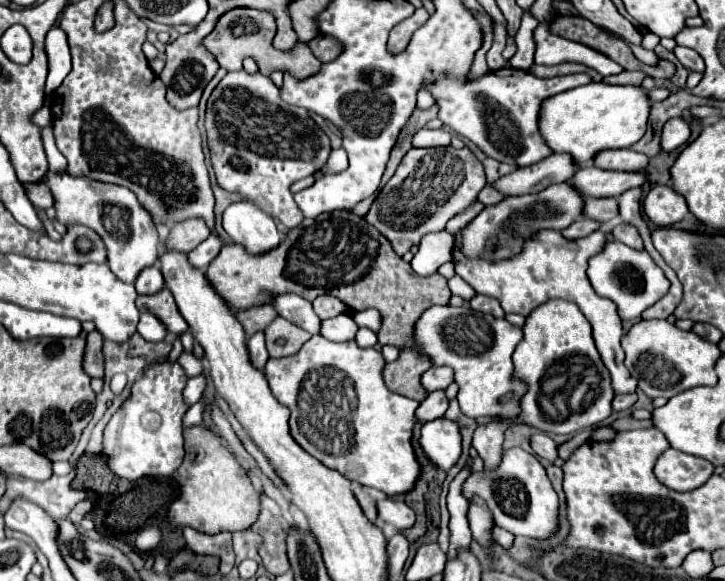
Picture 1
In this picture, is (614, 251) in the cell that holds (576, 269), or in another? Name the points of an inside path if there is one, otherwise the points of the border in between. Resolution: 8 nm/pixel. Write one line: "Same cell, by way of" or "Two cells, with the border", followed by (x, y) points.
Two cells, with the border (609, 237), (604, 250), (589, 260), (587, 276), (593, 290), (600, 297), (611, 299), (616, 304), (618, 315), (622, 320)

